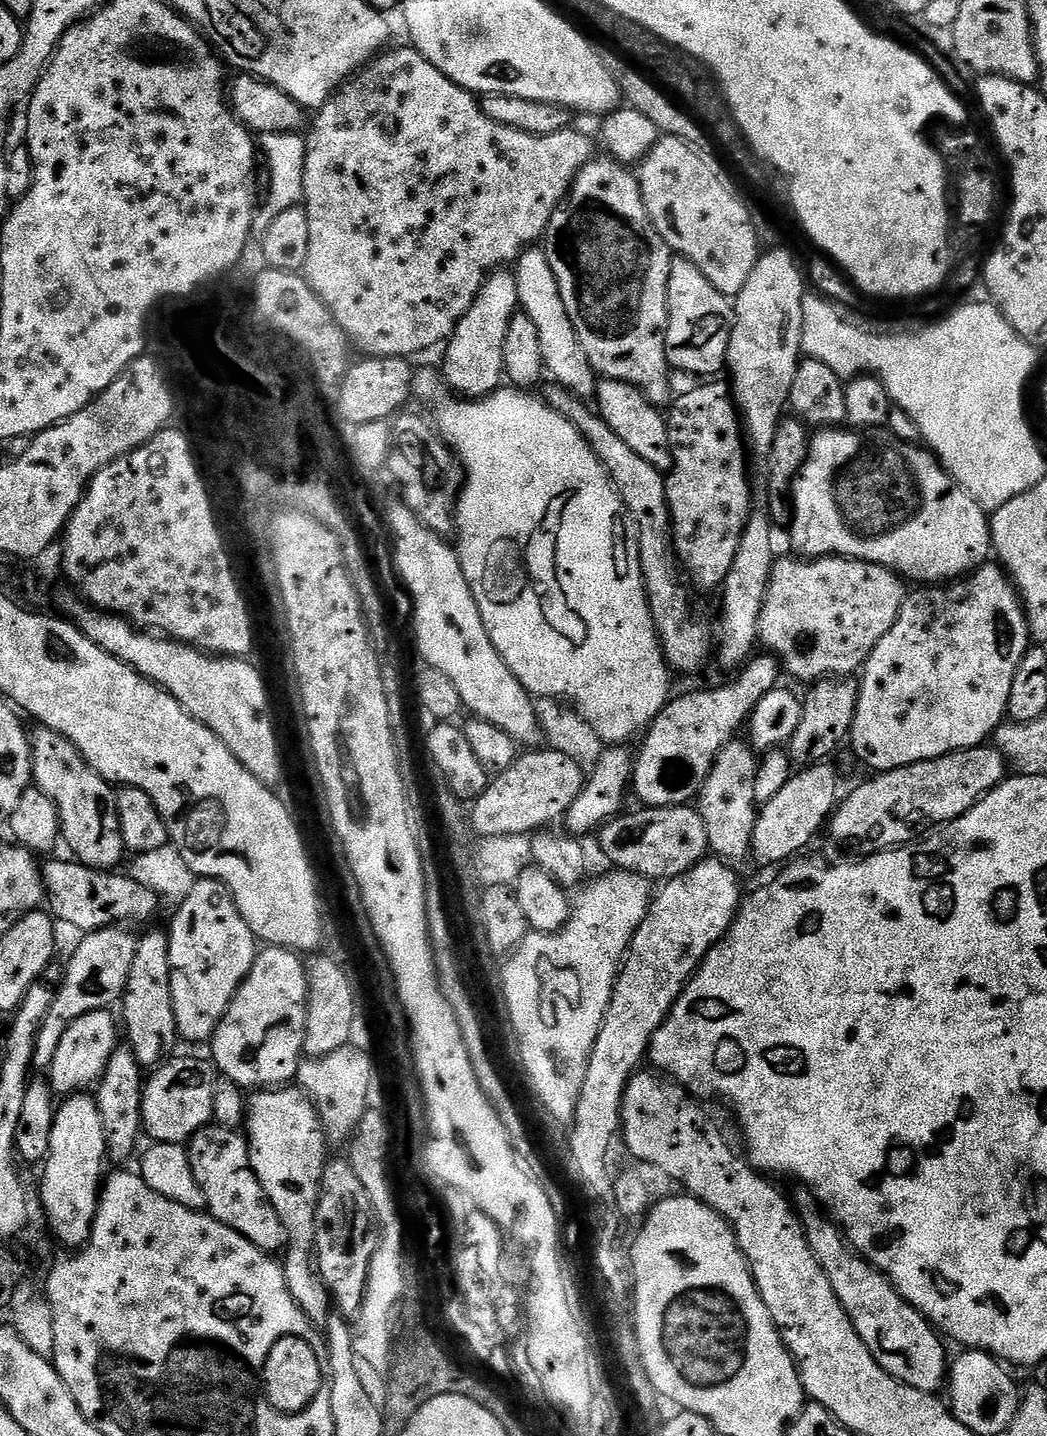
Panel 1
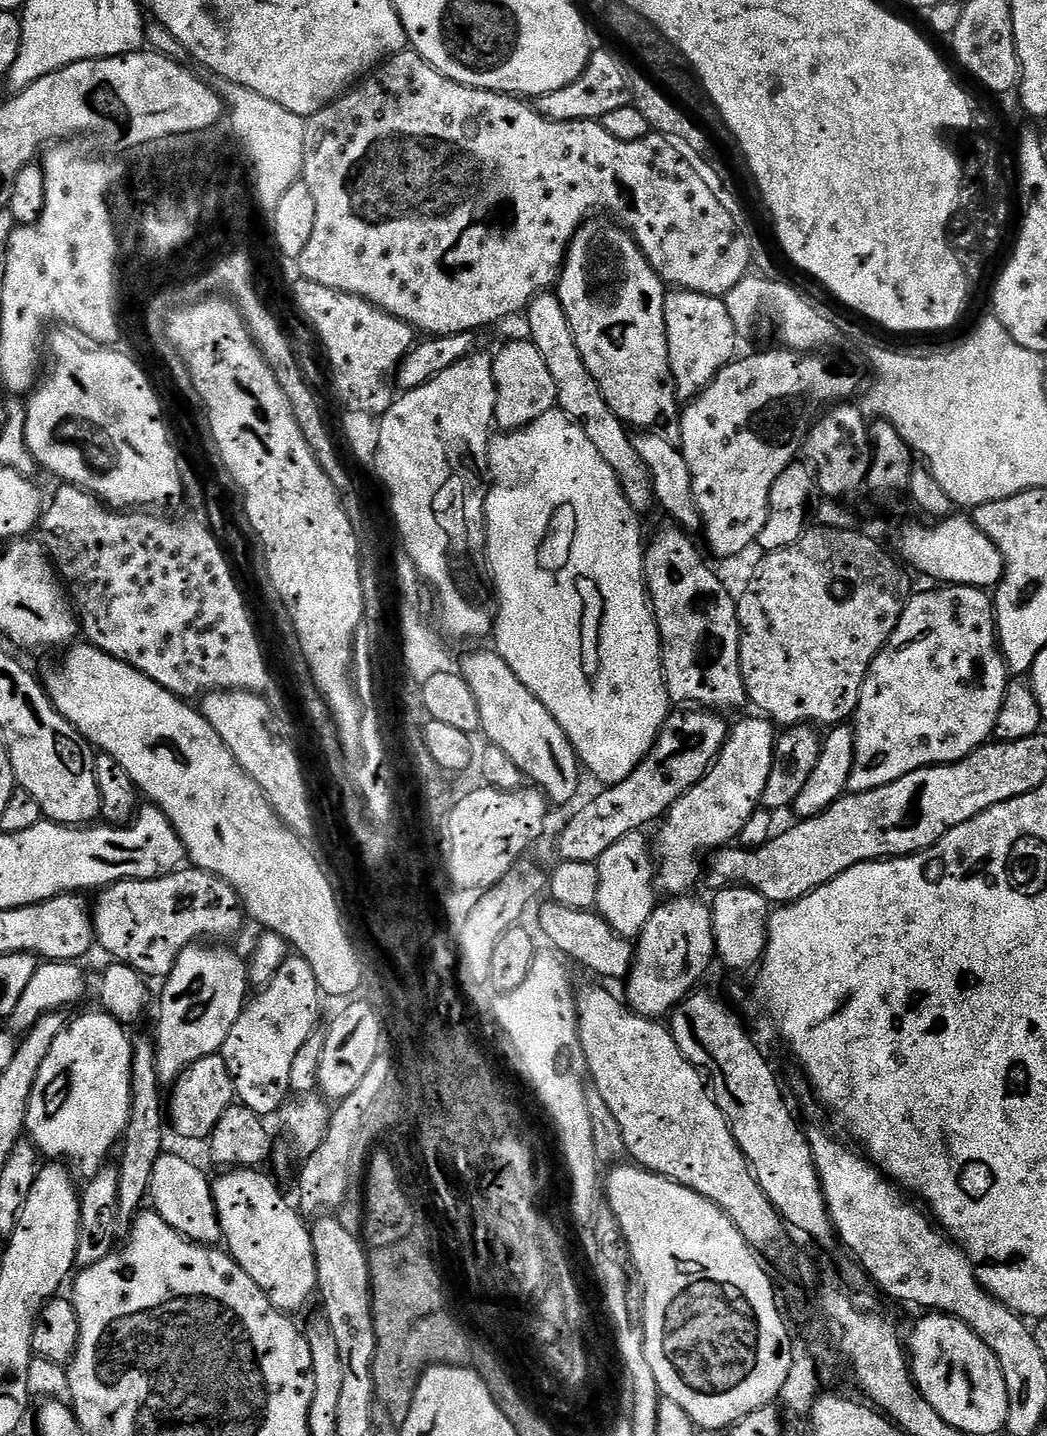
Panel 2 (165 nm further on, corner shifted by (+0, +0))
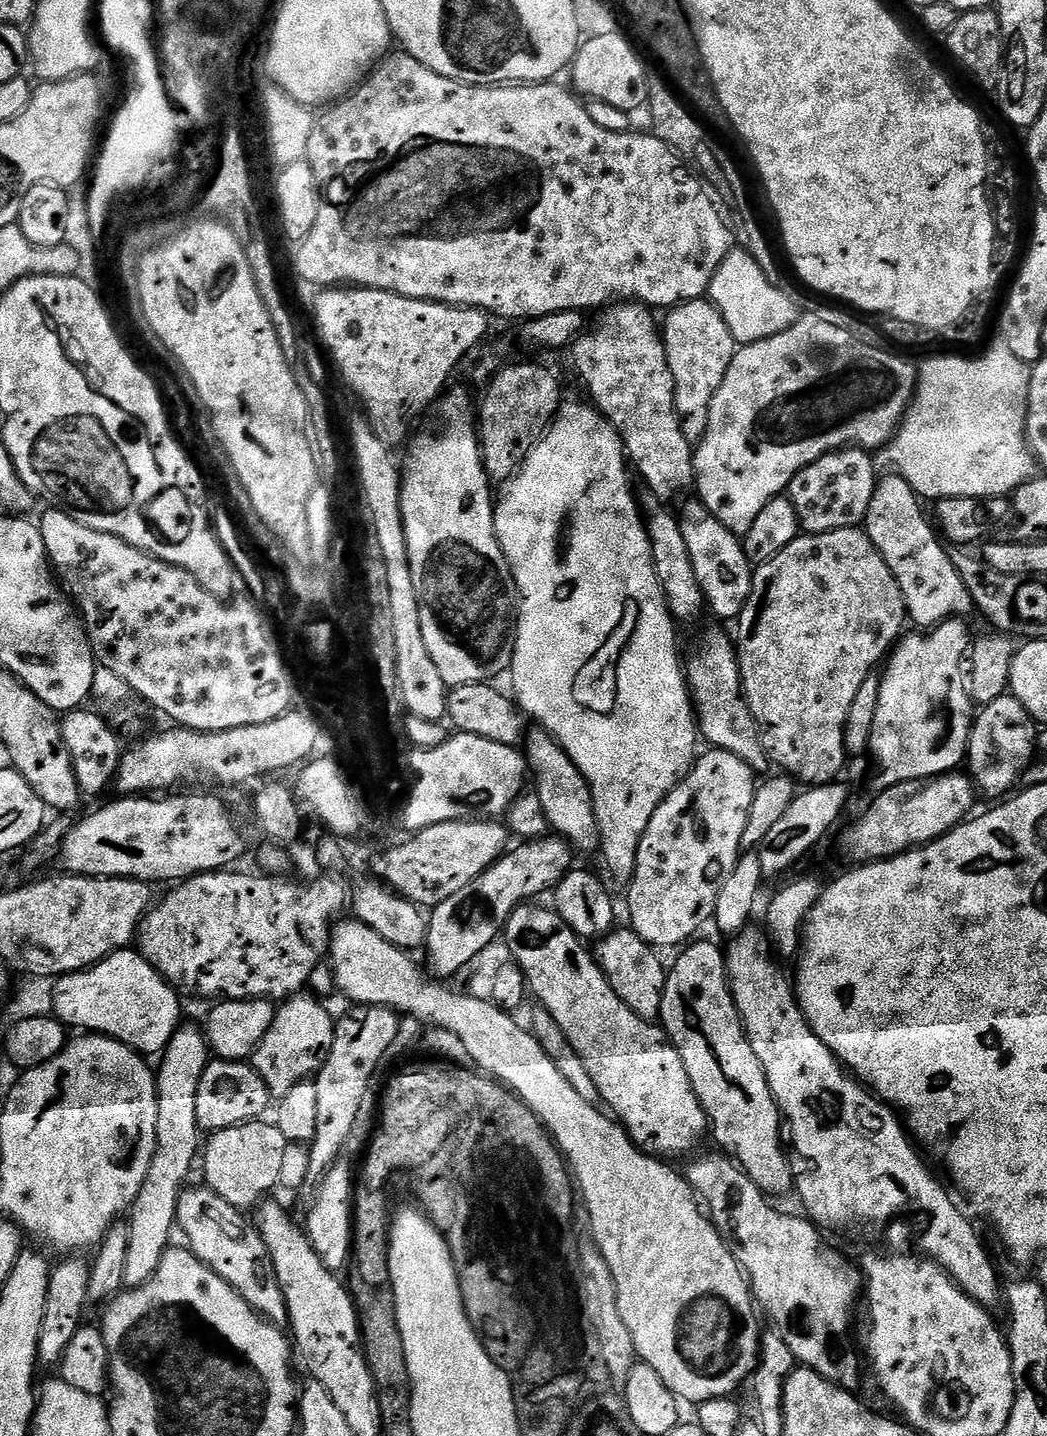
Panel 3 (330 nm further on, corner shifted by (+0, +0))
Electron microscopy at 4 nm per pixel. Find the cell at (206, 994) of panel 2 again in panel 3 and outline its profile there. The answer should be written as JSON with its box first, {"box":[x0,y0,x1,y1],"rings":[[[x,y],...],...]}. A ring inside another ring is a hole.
{"box":[124,1024,210,1288],"rings":[[[187,1024],[176,1029],[174,1038],[170,1038],[159,1057],[160,1068],[155,1069],[158,1098],[156,1153],[146,1174],[146,1182],[126,1220],[130,1230],[130,1251],[126,1254],[124,1283],[128,1288],[137,1288],[154,1278],[165,1252],[173,1243],[172,1228],[174,1232],[177,1227],[180,1193],[189,1183],[192,1163],[195,1160],[197,1163],[202,1148],[202,1129],[198,1126],[198,1082],[202,1082],[202,1074],[208,1069],[210,1049],[205,1033],[199,1027],[196,1029],[194,1025]]]}

